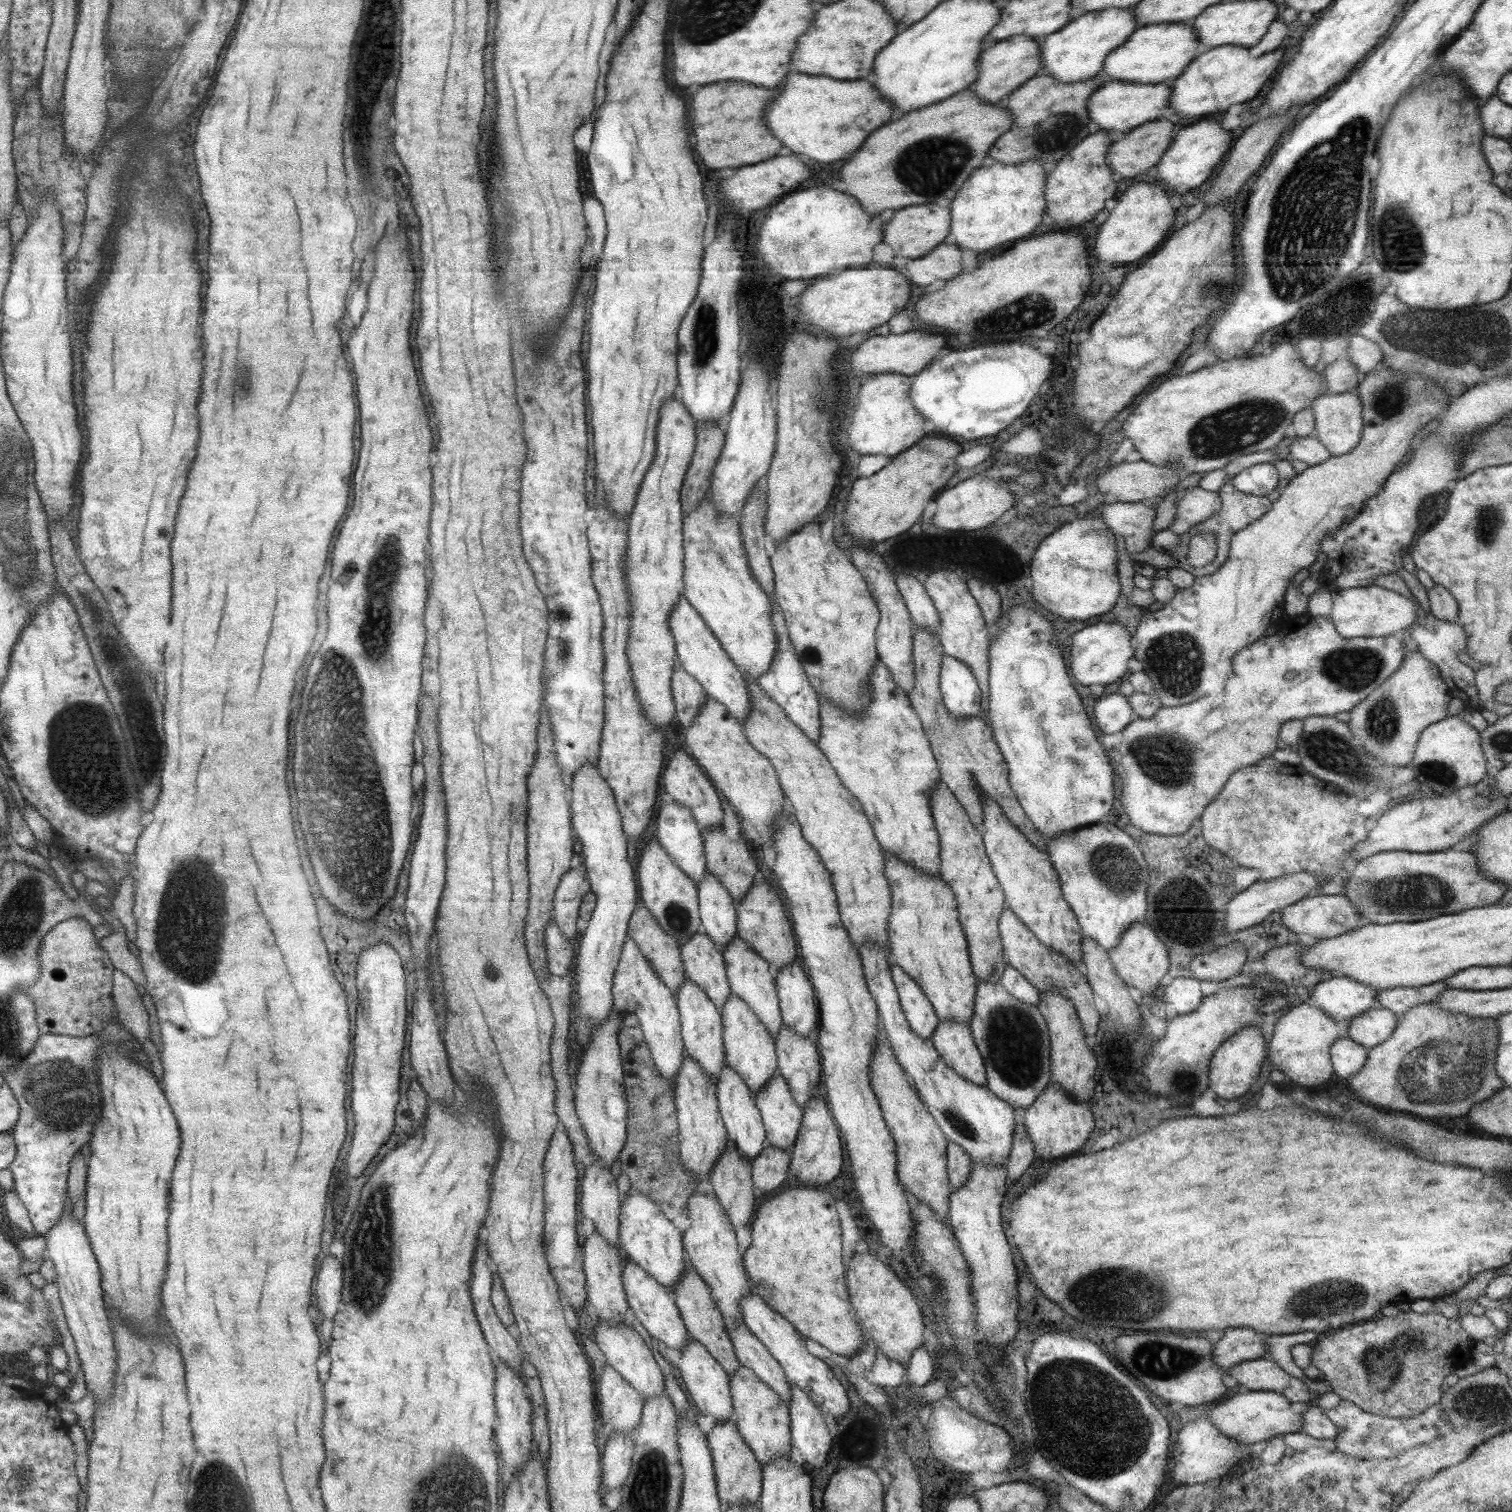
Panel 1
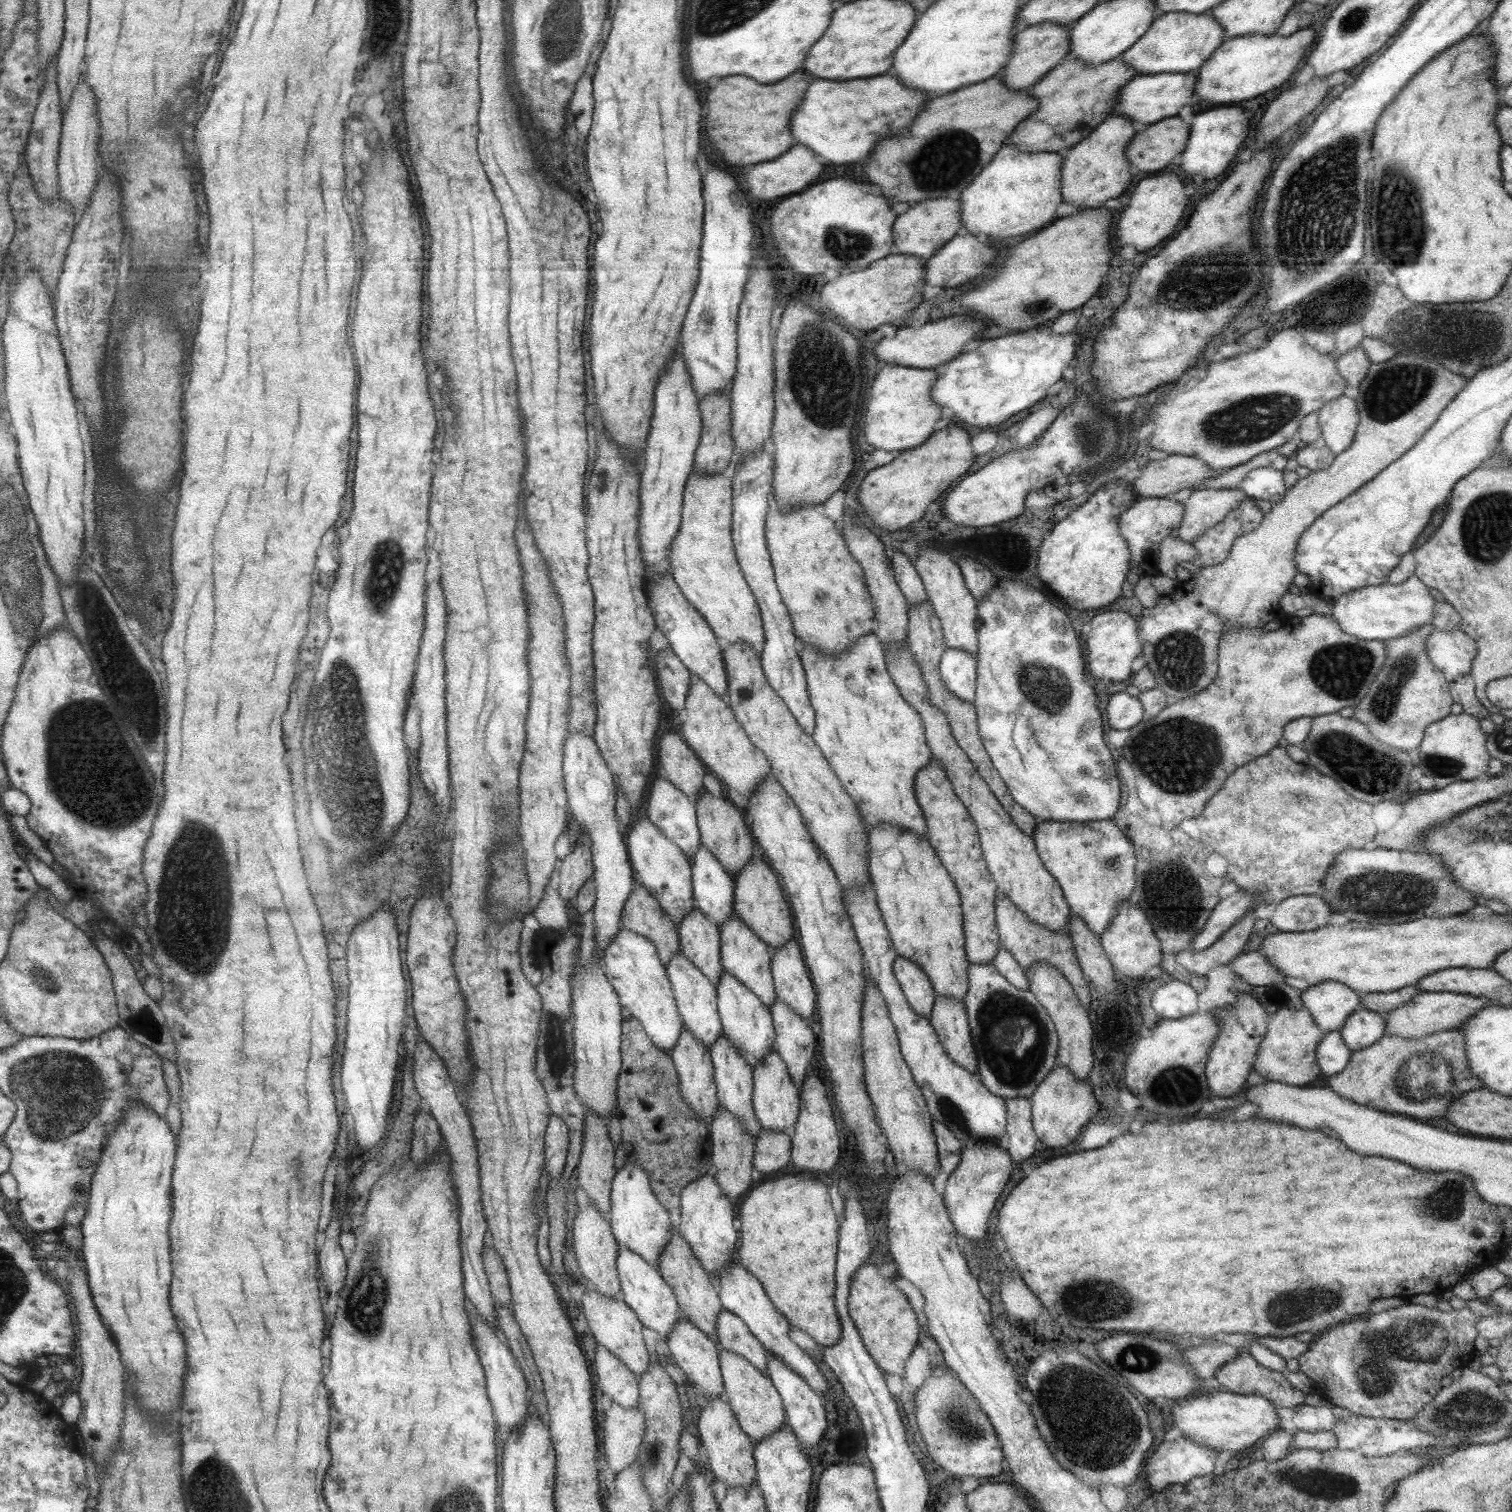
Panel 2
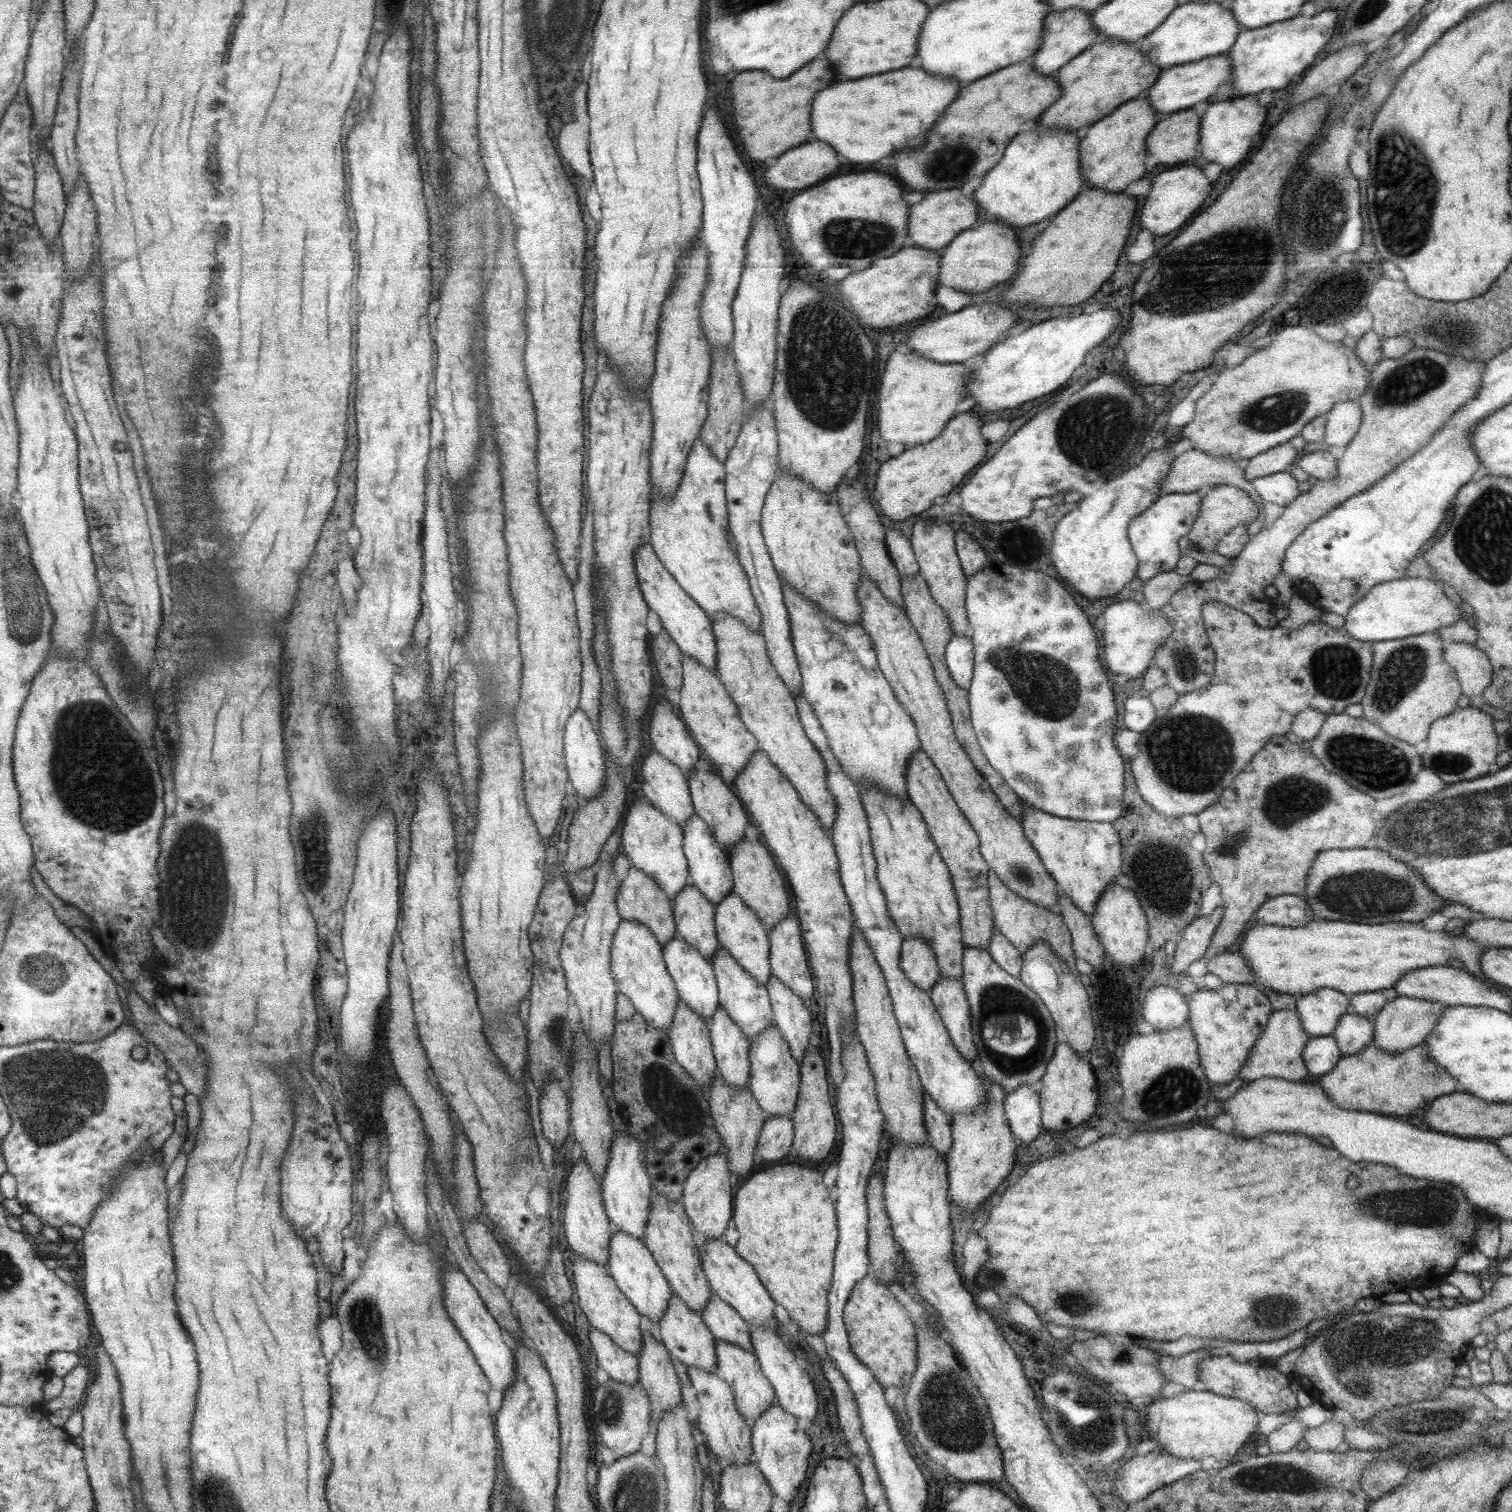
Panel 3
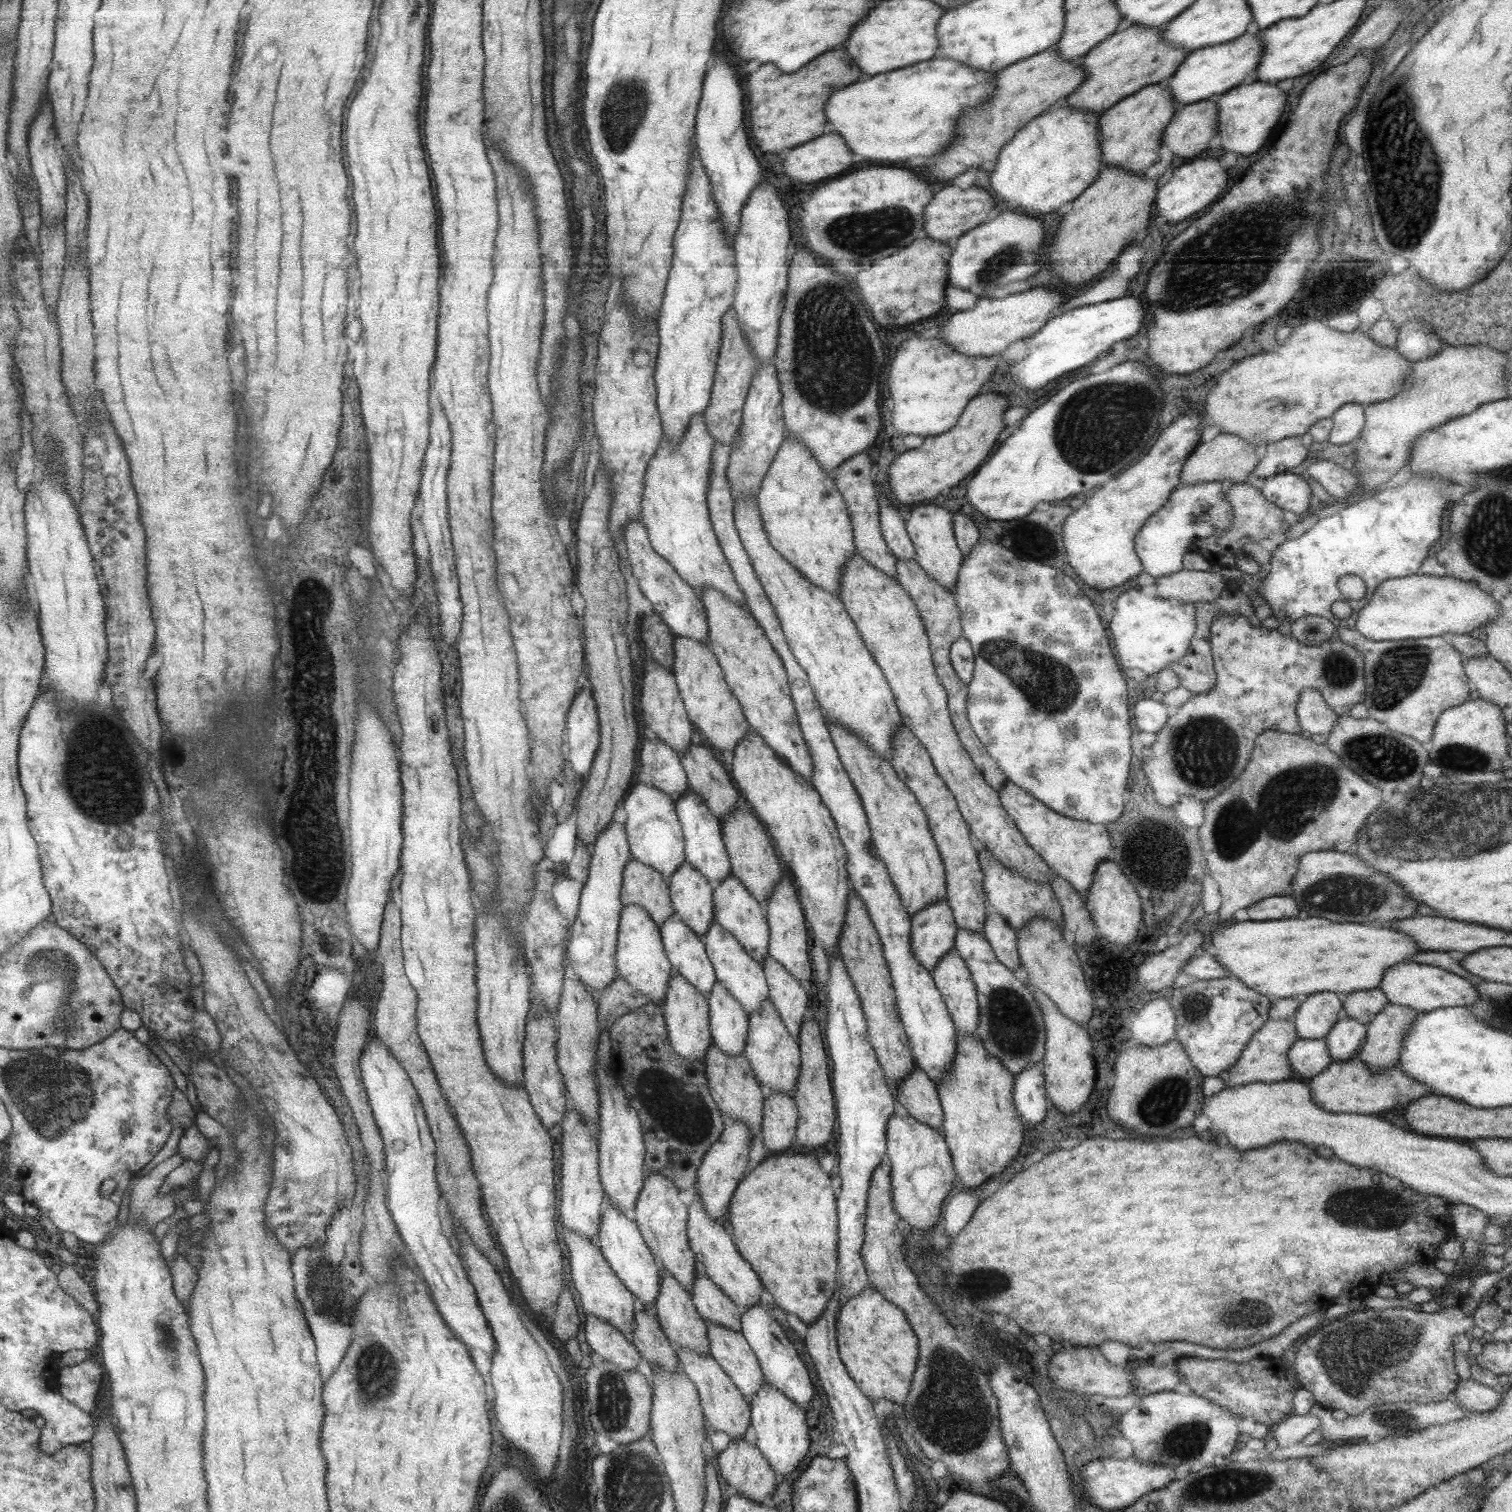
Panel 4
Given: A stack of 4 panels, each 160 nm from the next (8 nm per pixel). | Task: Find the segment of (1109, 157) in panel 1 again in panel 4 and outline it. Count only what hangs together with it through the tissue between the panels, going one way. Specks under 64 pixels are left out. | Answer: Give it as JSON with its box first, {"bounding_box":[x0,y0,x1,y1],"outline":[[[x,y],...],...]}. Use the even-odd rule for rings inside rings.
{"bounding_box":[1162,99,1218,156],"outline":[[[1215,99],[1178,106],[1162,132],[1162,144],[1177,156],[1197,156],[1218,134],[1218,107]]]}

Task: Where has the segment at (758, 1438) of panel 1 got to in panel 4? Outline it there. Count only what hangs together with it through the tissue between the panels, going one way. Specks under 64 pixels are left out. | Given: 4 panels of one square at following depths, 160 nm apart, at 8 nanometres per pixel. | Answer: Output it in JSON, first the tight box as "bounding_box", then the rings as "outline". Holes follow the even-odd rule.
{"bounding_box":[706,1322,765,1403],"outline":[[[706,1322],[709,1352],[748,1403],[765,1383],[755,1353],[740,1332]]]}

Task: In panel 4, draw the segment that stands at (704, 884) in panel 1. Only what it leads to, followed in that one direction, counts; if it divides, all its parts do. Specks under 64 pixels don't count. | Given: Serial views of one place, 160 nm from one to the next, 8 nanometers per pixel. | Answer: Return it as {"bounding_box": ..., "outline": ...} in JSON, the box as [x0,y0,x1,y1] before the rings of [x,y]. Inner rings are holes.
{"bounding_box":[674,788,730,888],"outline":[[[691,788],[681,794],[679,800],[674,800],[674,810],[683,833],[685,862],[693,865],[715,888],[730,873],[730,862],[723,844],[719,820],[709,812]]]}

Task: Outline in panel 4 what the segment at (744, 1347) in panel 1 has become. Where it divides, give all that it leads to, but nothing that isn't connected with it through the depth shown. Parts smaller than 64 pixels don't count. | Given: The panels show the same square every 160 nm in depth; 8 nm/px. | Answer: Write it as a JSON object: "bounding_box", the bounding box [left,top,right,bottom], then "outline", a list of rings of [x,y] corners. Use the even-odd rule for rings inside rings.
{"bounding_box":[690,1268,741,1333],"outline":[[[699,1268],[693,1279],[690,1296],[698,1315],[705,1322],[719,1324],[723,1328],[741,1333],[741,1308],[713,1285],[711,1279],[707,1278]]]}

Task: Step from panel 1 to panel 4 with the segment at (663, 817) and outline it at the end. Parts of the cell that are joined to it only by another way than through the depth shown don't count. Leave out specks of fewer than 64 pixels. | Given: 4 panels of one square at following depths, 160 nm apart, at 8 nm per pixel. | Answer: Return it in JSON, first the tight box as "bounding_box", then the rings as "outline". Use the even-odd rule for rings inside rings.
{"bounding_box":[639,739,689,800],"outline":[[[661,739],[643,740],[639,750],[642,771],[651,777],[653,788],[671,800],[679,800],[689,788],[686,772],[680,763],[678,754]]]}

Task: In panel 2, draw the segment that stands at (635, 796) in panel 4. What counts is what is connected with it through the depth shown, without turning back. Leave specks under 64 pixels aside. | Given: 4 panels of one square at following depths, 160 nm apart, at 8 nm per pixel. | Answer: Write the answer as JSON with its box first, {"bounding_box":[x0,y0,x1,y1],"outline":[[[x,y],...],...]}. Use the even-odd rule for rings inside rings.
{"bounding_box":[624,816,695,930],"outline":[[[645,816],[627,825],[624,830],[624,842],[626,843],[629,862],[632,866],[632,877],[635,881],[639,881],[644,887],[646,887],[647,892],[649,892],[651,896],[654,896],[654,898],[657,899],[658,905],[662,908],[664,914],[676,925],[678,930],[677,924],[681,922],[683,918],[685,918],[685,914],[689,914],[689,912],[692,911],[692,908],[695,907],[692,897],[691,863],[688,861],[688,858],[683,855],[683,852],[681,852],[681,850],[679,850],[679,848],[677,848],[673,842],[667,840],[667,837],[659,830],[659,827],[656,827],[651,821],[645,818]]]}

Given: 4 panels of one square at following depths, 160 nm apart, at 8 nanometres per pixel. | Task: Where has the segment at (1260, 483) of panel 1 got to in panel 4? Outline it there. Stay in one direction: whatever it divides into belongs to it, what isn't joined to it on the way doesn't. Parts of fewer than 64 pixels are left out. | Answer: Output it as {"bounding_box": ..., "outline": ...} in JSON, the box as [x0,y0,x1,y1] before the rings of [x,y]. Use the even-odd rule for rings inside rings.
{"bounding_box":[1259,473,1311,516],"outline":[[[1279,473],[1264,477],[1265,482],[1259,489],[1265,500],[1286,510],[1288,516],[1298,516],[1309,509],[1311,489],[1306,477],[1302,478],[1294,473]]]}

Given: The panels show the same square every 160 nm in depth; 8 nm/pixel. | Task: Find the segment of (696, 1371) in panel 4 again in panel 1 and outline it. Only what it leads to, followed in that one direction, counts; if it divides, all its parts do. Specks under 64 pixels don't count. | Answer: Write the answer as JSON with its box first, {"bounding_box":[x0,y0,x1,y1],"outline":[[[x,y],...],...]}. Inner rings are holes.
{"bounding_box":[705,1419,762,1507],"outline":[[[733,1419],[714,1422],[705,1430],[706,1443],[711,1451],[716,1491],[719,1502],[744,1507],[757,1502],[761,1492],[762,1468],[743,1437],[737,1432]]]}

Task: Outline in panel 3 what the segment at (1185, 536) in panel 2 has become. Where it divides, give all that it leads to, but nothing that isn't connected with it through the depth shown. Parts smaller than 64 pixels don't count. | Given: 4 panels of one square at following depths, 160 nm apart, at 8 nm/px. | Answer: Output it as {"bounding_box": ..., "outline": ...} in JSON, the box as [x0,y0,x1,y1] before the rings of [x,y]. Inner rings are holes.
{"bounding_box":[1186,485,1258,550],"outline":[[[1217,485],[1207,492],[1200,502],[1197,518],[1193,521],[1186,537],[1190,545],[1205,550],[1216,550],[1218,540],[1238,524],[1249,524],[1258,517],[1258,504],[1240,488],[1229,485]]]}

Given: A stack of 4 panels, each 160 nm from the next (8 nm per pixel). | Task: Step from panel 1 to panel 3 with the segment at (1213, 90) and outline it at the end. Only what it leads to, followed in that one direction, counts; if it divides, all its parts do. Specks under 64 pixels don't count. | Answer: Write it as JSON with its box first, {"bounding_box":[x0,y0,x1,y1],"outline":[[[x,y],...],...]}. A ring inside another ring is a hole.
{"bounding_box":[1226,10,1340,94],"outline":[[[1323,10],[1312,16],[1295,15],[1255,29],[1241,28],[1226,53],[1230,56],[1231,86],[1239,94],[1257,94],[1296,82],[1338,29],[1340,14],[1337,10]]]}

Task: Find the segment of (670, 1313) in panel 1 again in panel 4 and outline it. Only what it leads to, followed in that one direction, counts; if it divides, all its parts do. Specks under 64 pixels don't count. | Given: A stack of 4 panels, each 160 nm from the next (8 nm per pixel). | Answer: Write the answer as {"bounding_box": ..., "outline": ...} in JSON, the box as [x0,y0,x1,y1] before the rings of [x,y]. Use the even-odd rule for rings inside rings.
{"bounding_box":[598,1203,661,1305],"outline":[[[613,1203],[607,1204],[599,1218],[598,1249],[601,1251],[607,1265],[629,1293],[641,1300],[645,1305],[653,1304],[659,1293],[661,1275],[656,1266],[656,1260],[644,1243],[643,1237],[637,1228],[636,1222],[629,1220]]]}

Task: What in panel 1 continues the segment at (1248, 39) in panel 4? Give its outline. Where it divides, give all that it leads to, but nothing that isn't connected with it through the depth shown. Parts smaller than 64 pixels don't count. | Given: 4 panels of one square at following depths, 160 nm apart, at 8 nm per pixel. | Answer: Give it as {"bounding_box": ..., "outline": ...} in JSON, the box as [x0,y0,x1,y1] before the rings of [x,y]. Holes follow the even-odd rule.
{"bounding_box":[1086,78,1172,136],"outline":[[[1109,78],[1089,95],[1086,107],[1089,118],[1093,120],[1092,128],[1103,128],[1114,136],[1119,136],[1140,124],[1155,121],[1155,118],[1160,116],[1161,110],[1168,107],[1171,90],[1172,81],[1141,84]]]}

